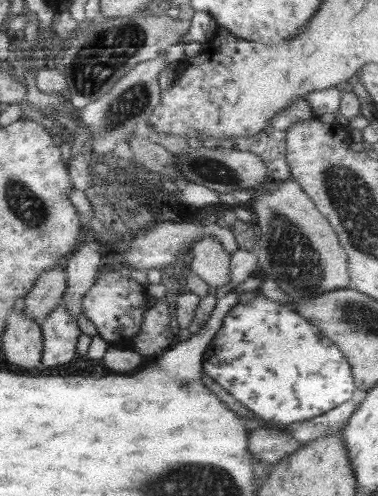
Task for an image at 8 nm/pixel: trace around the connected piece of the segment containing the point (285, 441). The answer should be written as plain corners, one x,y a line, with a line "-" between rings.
265,426
250,429
248,444
255,459
266,468
275,465
302,446
302,442
288,436
287,432

